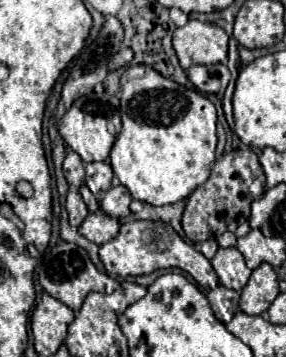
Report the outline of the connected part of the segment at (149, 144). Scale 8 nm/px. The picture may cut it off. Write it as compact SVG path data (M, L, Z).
M145 66L145 76L137 82L125 82L123 80L123 86L121 86L121 120L123 120L123 130L121 134L117 136L113 148L111 148L111 156L109 156L109 162L111 162L111 168L115 172L115 176L119 178L119 182L129 188L131 196L135 200L141 200L141 202L147 202L147 204L153 204L153 206L167 206L167 204L175 204L179 200L185 200L197 186L205 184L209 174L211 174L211 164L216 161L216 146L217 146L217 111L213 102L209 102L205 96L201 96L197 90L189 90L181 84L175 84L173 80L167 80L165 76L159 76L159 72L155 70L147 70Z

